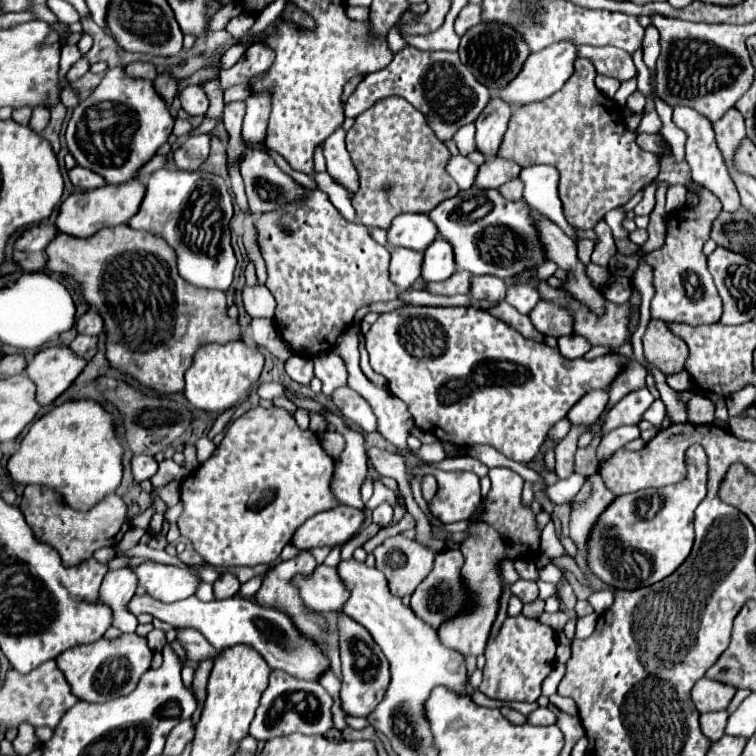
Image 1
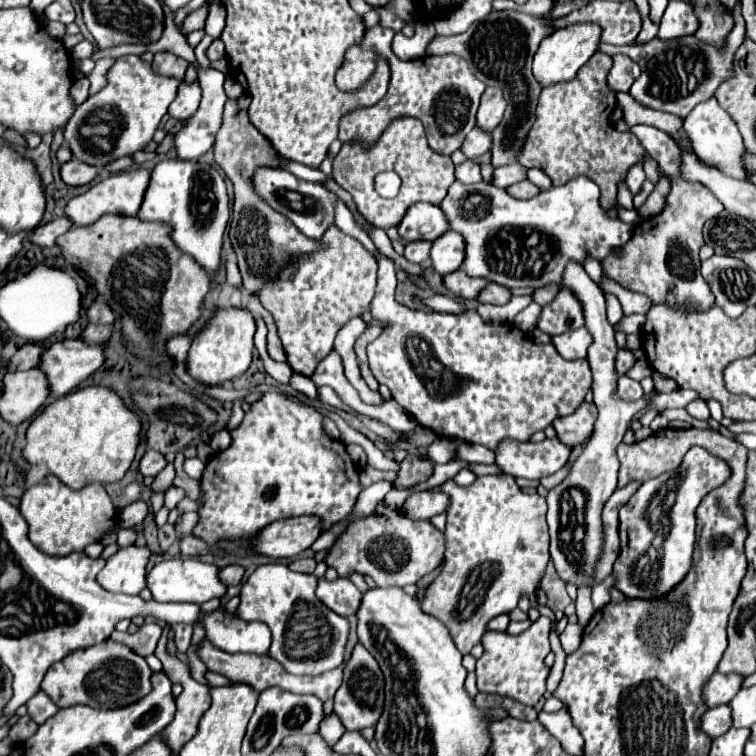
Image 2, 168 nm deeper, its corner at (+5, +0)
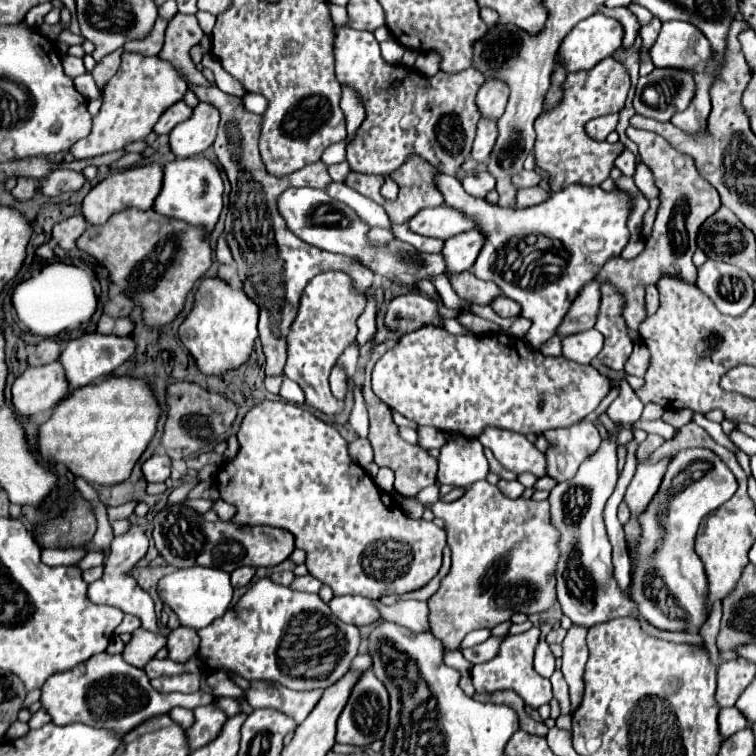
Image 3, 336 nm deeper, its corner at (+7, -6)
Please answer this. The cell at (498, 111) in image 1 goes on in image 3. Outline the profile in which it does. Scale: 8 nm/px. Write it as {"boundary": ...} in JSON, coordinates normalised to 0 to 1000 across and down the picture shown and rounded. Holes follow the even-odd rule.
{"boundary":[[[642,106],[631,124],[631,143],[639,156],[660,159],[668,148],[673,116],[663,106]]]}

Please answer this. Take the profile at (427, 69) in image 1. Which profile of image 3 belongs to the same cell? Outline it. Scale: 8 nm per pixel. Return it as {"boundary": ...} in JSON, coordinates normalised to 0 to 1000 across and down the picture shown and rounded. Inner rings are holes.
{"boundary":[[[446,37],[443,50],[443,101],[451,114],[462,111],[478,122],[478,135],[483,138],[483,159],[478,169],[467,177],[467,185],[456,188],[456,204],[464,225],[483,230],[515,230],[528,222],[541,204],[554,204],[565,214],[570,214],[581,228],[602,233],[607,220],[620,209],[623,190],[628,183],[628,169],[636,156],[628,127],[642,108],[636,95],[628,90],[615,90],[610,95],[578,95],[575,101],[557,101],[546,90],[533,85],[515,85],[507,79],[501,56],[491,42],[470,40],[470,37]]]}

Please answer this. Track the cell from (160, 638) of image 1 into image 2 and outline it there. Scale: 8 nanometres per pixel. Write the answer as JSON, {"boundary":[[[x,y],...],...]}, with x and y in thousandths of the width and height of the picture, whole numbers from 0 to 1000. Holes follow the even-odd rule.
{"boundary":[[[189,825],[179,839],[171,836],[157,836],[151,833],[146,841],[148,847],[155,847],[165,854],[173,854],[173,860],[184,868],[197,868],[205,862],[208,854],[208,833],[213,833],[210,825]]]}

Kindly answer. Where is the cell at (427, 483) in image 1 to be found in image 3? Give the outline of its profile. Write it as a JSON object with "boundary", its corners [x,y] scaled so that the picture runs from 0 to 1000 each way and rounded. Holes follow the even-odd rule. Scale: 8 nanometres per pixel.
{"boundary":[[[509,450],[504,455],[499,455],[493,460],[493,468],[491,468],[491,476],[485,479],[483,485],[483,497],[480,505],[480,524],[483,524],[483,532],[485,532],[485,542],[488,542],[488,577],[485,582],[491,585],[493,590],[493,598],[496,598],[496,614],[499,616],[515,616],[522,622],[522,651],[528,651],[530,656],[549,656],[554,648],[560,648],[562,643],[570,643],[578,632],[578,608],[570,606],[562,595],[557,593],[549,593],[546,587],[536,585],[528,579],[525,574],[525,563],[520,561],[517,556],[517,542],[512,540],[509,532],[504,532],[491,511],[491,495],[496,479],[515,463],[522,458],[522,450]]]}

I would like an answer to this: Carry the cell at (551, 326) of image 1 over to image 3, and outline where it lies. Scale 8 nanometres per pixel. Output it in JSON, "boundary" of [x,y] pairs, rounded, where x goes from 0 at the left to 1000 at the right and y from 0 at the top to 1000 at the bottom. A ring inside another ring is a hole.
{"boundary":[[[782,370],[779,376],[774,376],[774,381],[769,381],[769,392],[763,392],[763,397],[758,397],[753,413],[747,415],[742,434],[737,434],[737,442],[745,447],[753,442],[763,442],[763,439],[784,434],[787,423],[790,423],[792,397],[795,397],[792,376]]]}

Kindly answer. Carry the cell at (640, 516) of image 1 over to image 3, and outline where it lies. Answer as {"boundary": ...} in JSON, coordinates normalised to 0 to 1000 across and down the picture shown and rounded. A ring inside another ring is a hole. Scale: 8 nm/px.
{"boundary":[[[933,593],[901,595],[885,611],[869,656],[845,683],[848,712],[835,733],[840,751],[835,751],[832,788],[843,794],[843,804],[858,825],[874,833],[922,833],[935,820],[935,765],[919,730],[919,706],[927,685],[962,664],[972,648],[970,624]]]}

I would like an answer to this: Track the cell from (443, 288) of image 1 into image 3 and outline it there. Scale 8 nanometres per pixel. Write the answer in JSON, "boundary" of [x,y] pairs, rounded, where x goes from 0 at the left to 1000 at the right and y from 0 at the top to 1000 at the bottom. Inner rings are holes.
{"boundary":[[[623,360],[597,362],[594,373],[597,373],[597,378],[599,378],[599,384],[604,386],[607,394],[626,399],[626,402],[647,402],[652,394],[657,394],[663,389],[657,376],[634,370]]]}

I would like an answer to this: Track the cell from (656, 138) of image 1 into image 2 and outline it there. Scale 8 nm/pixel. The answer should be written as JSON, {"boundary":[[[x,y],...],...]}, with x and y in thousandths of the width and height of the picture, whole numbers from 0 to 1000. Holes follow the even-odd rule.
{"boundary":[[[835,167],[835,175],[845,183],[856,204],[869,214],[874,233],[888,238],[888,251],[880,262],[880,275],[874,283],[851,291],[840,302],[835,317],[819,325],[808,341],[795,347],[798,362],[821,376],[827,384],[858,392],[864,399],[882,397],[914,405],[917,410],[935,410],[935,405],[946,402],[946,394],[925,360],[925,328],[933,323],[927,304],[938,288],[956,278],[956,272],[951,272],[951,265],[946,257],[940,257],[940,251],[935,251],[935,246],[911,241],[901,233],[901,198],[893,193],[888,180],[864,167]]]}

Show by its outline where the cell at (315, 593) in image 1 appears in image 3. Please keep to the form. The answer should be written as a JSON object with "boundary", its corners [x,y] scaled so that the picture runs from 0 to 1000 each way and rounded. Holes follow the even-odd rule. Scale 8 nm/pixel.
{"boundary":[[[470,786],[438,791],[435,804],[448,820],[454,820],[459,825],[467,825],[467,828],[491,825],[491,823],[504,817],[504,812],[499,810],[499,804],[491,799],[488,791],[470,788]]]}

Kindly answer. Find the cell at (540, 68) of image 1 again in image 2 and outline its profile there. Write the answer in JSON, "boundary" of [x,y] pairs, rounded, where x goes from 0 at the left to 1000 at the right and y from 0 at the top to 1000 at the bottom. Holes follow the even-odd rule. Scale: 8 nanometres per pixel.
{"boundary":[[[766,29],[766,32],[753,32],[747,37],[739,37],[734,45],[724,48],[716,56],[708,71],[708,79],[705,79],[708,103],[716,108],[716,114],[758,106],[766,90],[792,66],[792,50],[795,50],[795,37],[792,32],[784,32],[784,29]]]}

